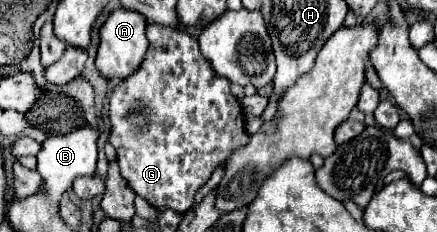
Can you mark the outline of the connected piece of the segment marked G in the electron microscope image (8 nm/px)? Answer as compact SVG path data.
M148 26L148 28L146 28L146 36L148 36L150 46L148 46L148 56L144 56L144 64L140 64L140 68L138 68L132 76L128 76L128 80L122 80L122 82L116 86L116 90L112 92L112 96L110 96L108 118L110 118L110 126L112 126L112 128L110 128L108 142L116 148L122 178L128 182L128 188L130 188L136 196L144 198L150 206L154 206L154 208L158 208L158 210L170 208L170 210L176 210L176 212L186 212L186 210L190 210L198 188L208 182L208 178L210 178L210 174L214 172L216 164L224 162L236 148L242 148L242 146L250 140L250 136L244 132L242 106L240 106L240 102L232 96L232 92L230 92L230 82L224 80L224 78L220 78L220 76L216 76L216 74L212 72L212 66L204 60L202 52L200 52L200 46L198 46L198 40L196 40L194 36L190 36L186 30L166 28L166 26Z

